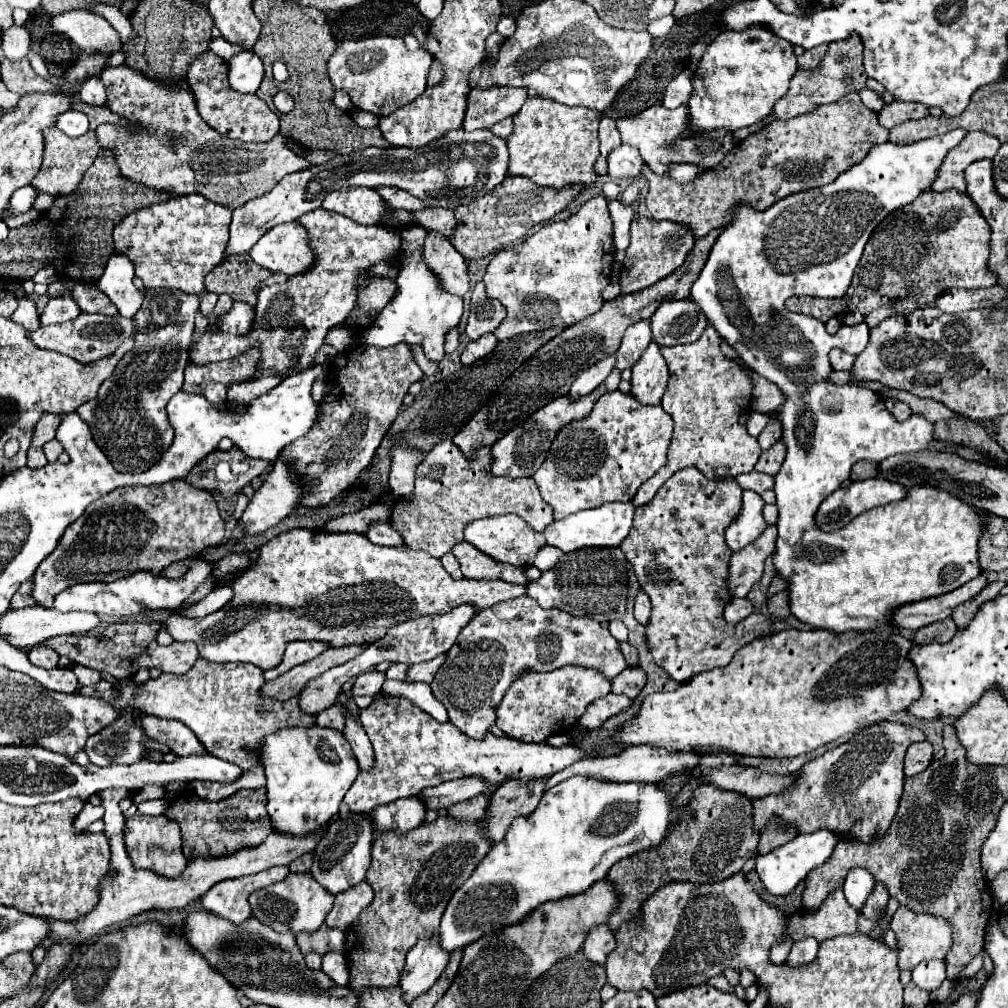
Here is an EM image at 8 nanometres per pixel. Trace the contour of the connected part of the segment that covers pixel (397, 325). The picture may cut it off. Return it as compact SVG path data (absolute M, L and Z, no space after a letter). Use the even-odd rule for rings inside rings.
M411 226L401 232L401 256L399 256L399 276L397 276L397 292L391 300L391 306L379 314L375 320L375 326L363 334L367 346L375 348L391 348L399 342L405 344L421 344L425 350L425 356L429 360L439 362L443 352L443 336L447 330L459 324L463 314L463 298L449 294L441 288L439 278L431 272L431 268L425 264L423 246L425 246L425 234L421 226Z

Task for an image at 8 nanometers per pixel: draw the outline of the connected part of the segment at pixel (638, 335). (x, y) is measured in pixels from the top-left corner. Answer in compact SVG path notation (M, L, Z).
M643 320L643 322L637 322L635 326L629 326L623 340L621 340L621 348L617 350L615 368L617 370L633 368L651 340L653 340L653 336L651 336L651 320Z

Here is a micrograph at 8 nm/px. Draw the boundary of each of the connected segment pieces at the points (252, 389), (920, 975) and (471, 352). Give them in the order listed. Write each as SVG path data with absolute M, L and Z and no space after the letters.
M261 374L255 380L247 380L247 382L239 382L233 388L229 388L229 402L237 402L237 404L251 404L253 398L263 396L267 390L275 388L281 380L285 380L285 376L277 376L275 374Z
M923 962L918 966L918 969L913 969L912 981L916 986L921 986L925 990L935 990L939 988L939 984L946 979L946 965L945 962L941 963L928 963Z
M485 334L477 340L467 342L465 350L461 352L461 364L471 364L471 362L483 358L485 354L489 354L495 348L495 344L497 344L497 338L493 334Z

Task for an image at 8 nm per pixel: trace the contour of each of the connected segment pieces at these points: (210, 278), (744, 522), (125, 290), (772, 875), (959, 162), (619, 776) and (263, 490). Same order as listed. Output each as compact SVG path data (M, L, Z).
M239 254L223 262L223 266L215 266L211 274L207 274L205 286L209 292L229 294L233 300L241 300L255 306L257 302L255 288L269 276L271 272L251 262L249 254Z
M753 490L743 492L743 508L741 508L739 516L735 518L735 522L725 532L725 542L733 552L751 544L765 530L767 524L761 516L763 504L765 502L761 500L761 496L757 492L753 492Z
M111 254L103 276L97 280L97 288L109 296L109 300L117 306L119 314L135 316L145 300L145 290L139 290L133 284L133 266L127 256Z
M815 830L811 834L799 834L795 836L791 842L771 850L769 854L763 854L763 856L757 856L757 874L759 878L763 880L765 888L775 894L775 896L785 896L789 894L799 880L803 880L813 868L821 866L833 852L837 844L837 836L831 832L831 830Z
M969 132L953 150L947 152L947 156L943 158L939 170L937 170L937 178L931 184L931 190L949 190L949 188L957 188L965 192L965 178L963 178L963 170L981 158L993 158L999 150L999 140L983 134L983 132Z
M631 746L631 748L627 748L615 756L581 760L581 762L575 762L571 766L563 768L559 774L553 774L547 780L545 790L551 790L555 784L559 784L571 776L587 776L587 778L595 778L601 782L645 782L645 784L653 782L653 784L657 784L663 778L667 778L669 774L679 772L683 768L693 770L693 766L697 766L697 754L695 752L667 752L667 750L653 750L649 746Z
M279 456L263 486L255 490L253 498L249 500L239 524L247 534L261 534L293 512L301 496L301 484L287 472L287 466Z

